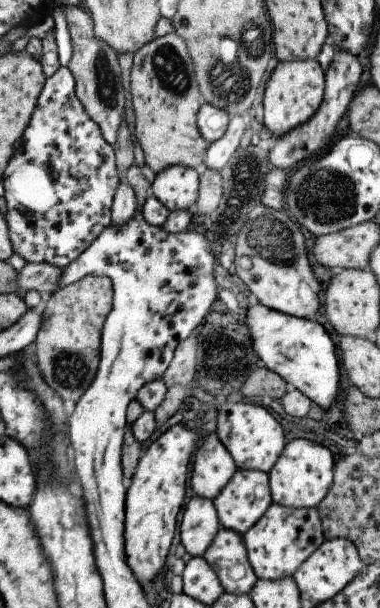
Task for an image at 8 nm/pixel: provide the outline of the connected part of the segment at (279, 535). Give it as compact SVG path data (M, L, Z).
M270 503L260 519L242 534L247 560L261 580L291 576L299 565L324 541L321 521L314 508L289 508Z

